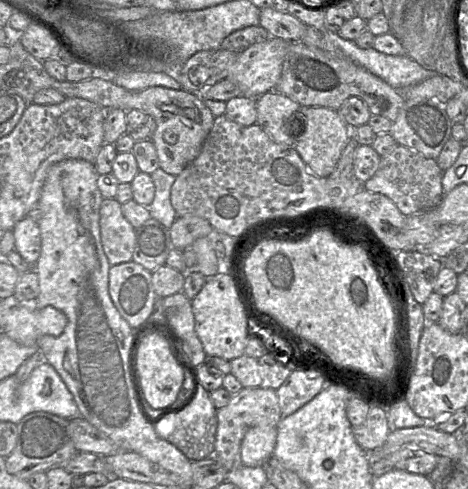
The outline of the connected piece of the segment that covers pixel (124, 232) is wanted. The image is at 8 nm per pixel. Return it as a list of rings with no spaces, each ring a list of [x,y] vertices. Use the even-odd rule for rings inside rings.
[[[103,199],[99,209],[100,237],[110,266],[132,261],[136,245],[134,227],[122,213],[116,199]]]

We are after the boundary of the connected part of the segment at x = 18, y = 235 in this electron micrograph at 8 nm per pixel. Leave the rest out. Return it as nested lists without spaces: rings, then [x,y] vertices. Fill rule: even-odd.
[[[24,217],[12,229],[14,250],[29,265],[35,265],[41,252],[41,238],[38,224]]]

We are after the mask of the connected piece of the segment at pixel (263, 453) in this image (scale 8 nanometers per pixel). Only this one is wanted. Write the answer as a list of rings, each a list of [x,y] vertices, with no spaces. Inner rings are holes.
[[[254,426],[249,428],[240,445],[242,464],[248,467],[262,466],[273,456],[276,438],[276,427]]]

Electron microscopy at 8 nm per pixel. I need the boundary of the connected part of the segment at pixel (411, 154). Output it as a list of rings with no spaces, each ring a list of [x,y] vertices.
[[[397,145],[388,155],[381,156],[376,173],[363,183],[363,188],[391,199],[405,216],[436,207],[443,198],[443,172],[435,159],[427,158],[416,150]]]

